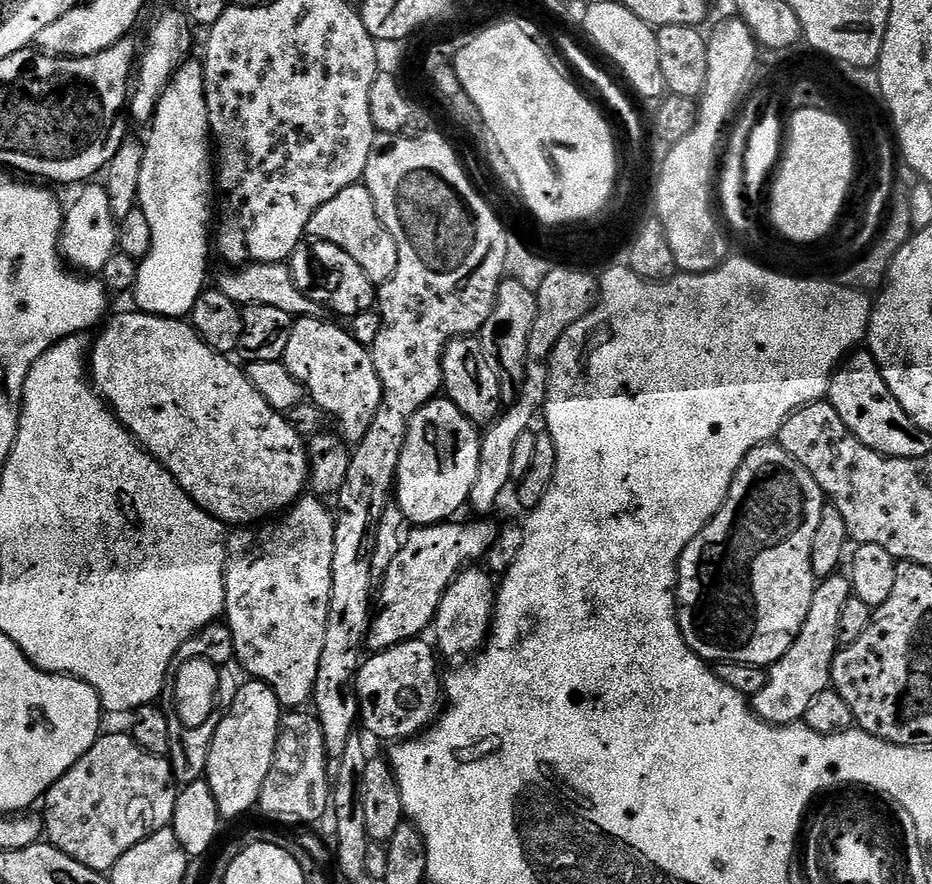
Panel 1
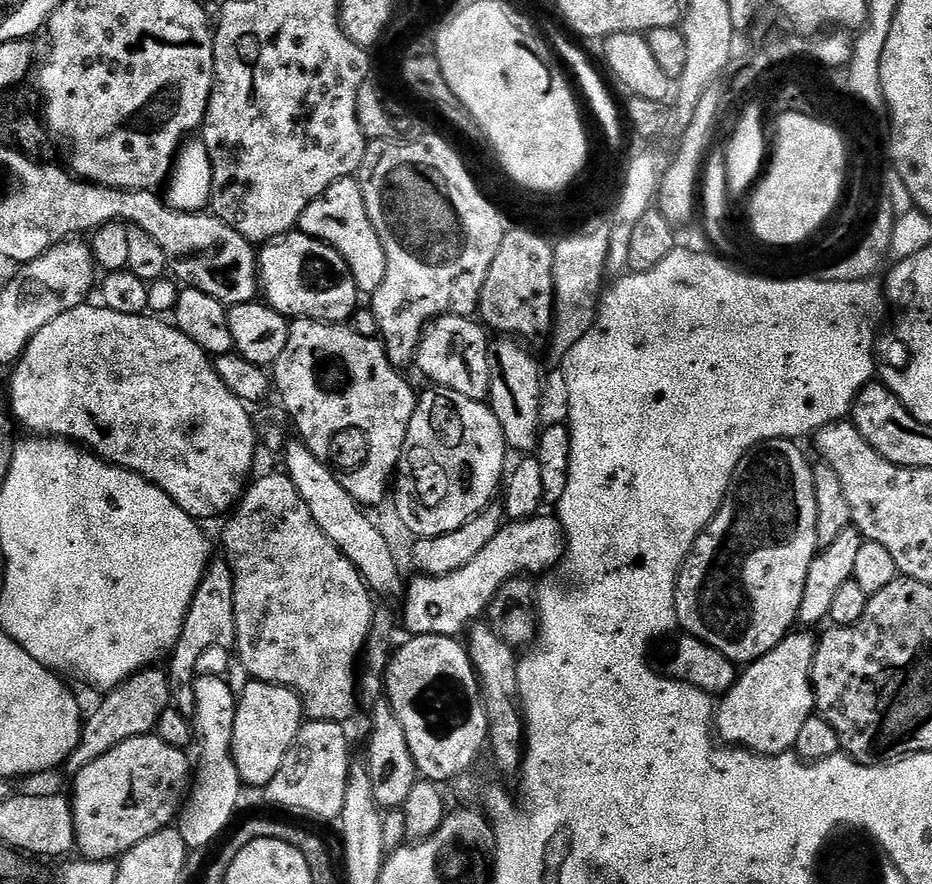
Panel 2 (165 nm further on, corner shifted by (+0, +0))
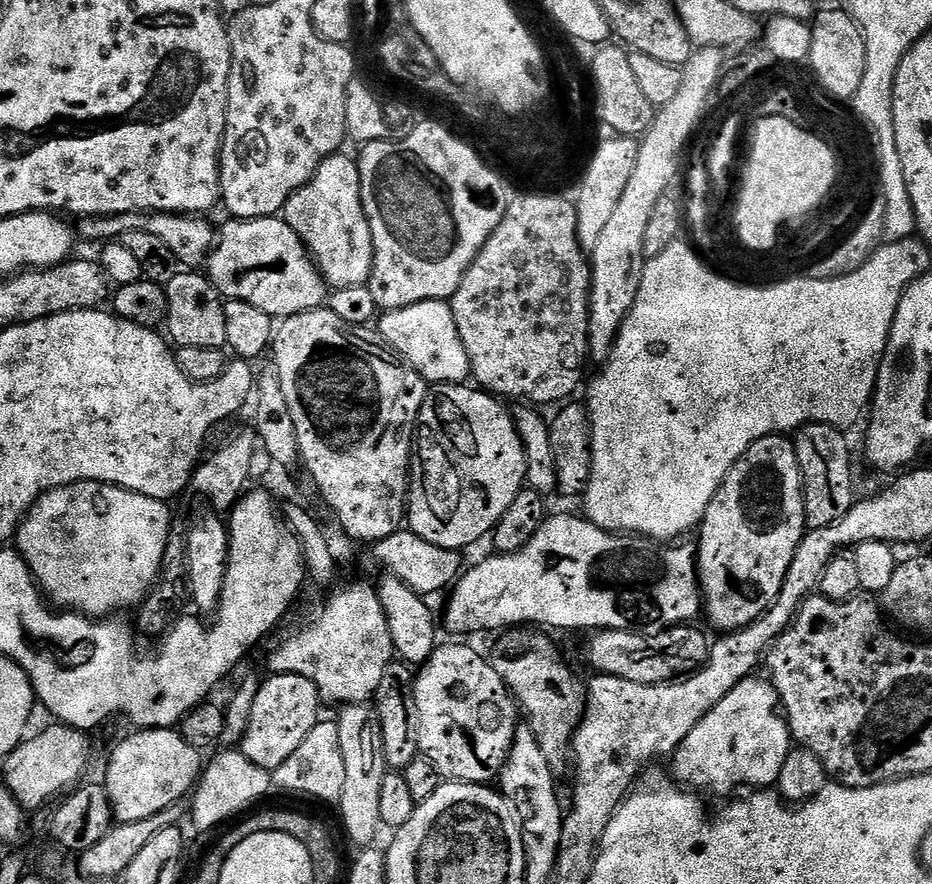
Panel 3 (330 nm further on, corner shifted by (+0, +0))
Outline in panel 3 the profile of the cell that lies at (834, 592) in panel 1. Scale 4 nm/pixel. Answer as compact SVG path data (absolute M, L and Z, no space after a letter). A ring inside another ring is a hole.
M753 674L738 682L738 686L734 686L734 690L722 702L718 702L718 706L714 706L714 710L710 710L710 714L706 714L706 718L702 718L702 722L698 722L698 726L694 726L694 730L690 730L688 737L680 743L671 761L671 775L681 785L700 794L709 792L712 796L728 796L739 788L768 790L779 781L782 766L786 766L786 758L793 751L794 741L780 707L780 696L776 687L772 685L771 679L759 680L758 677L759 675Z

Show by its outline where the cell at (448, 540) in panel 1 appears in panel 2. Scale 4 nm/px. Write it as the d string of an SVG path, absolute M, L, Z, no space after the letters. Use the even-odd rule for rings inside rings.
M537 514L531 519L505 523L485 549L456 572L444 576L420 574L417 580L409 579L402 597L403 627L405 624L412 636L459 637L469 625L487 613L496 591L507 580L528 576L532 572L544 572L547 568L555 569L566 552L564 527L555 515L544 515Z

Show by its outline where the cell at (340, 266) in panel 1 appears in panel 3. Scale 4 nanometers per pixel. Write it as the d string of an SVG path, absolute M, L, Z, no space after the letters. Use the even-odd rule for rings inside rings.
M263 216L257 220L232 218L227 222L229 224L221 232L219 229L218 239L206 260L206 275L225 301L240 300L243 304L262 310L267 316L287 318L303 312L312 312L329 299L330 289L325 284L320 269L316 267L312 253L282 218L276 216Z

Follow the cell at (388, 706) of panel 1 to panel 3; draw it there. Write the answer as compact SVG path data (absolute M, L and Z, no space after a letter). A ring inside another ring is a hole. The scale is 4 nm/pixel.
M464 644L437 647L430 663L417 672L420 673L412 684L412 692L410 688L410 708L414 713L414 735L419 755L429 760L445 781L491 785L504 771L518 731L518 708L504 680L485 657L483 660L474 649Z

